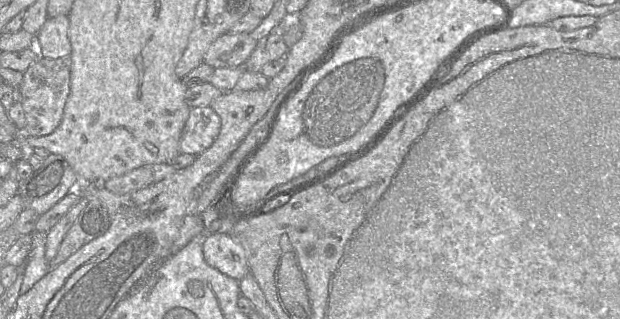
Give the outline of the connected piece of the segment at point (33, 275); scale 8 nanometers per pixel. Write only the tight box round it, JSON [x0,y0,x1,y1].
[20,231,51,295]

